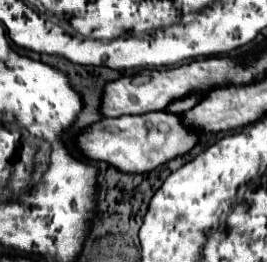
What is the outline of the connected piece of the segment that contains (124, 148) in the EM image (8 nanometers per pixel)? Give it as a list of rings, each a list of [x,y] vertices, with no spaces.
[[[166,110],[158,112],[146,112],[146,114],[130,114],[130,116],[118,116],[118,118],[104,118],[98,124],[84,130],[76,144],[80,152],[92,160],[102,160],[112,166],[116,166],[122,172],[150,172],[160,164],[166,164],[168,160],[188,154],[198,140],[202,138],[202,132],[194,130],[192,126],[184,124],[182,114],[170,114]]]

